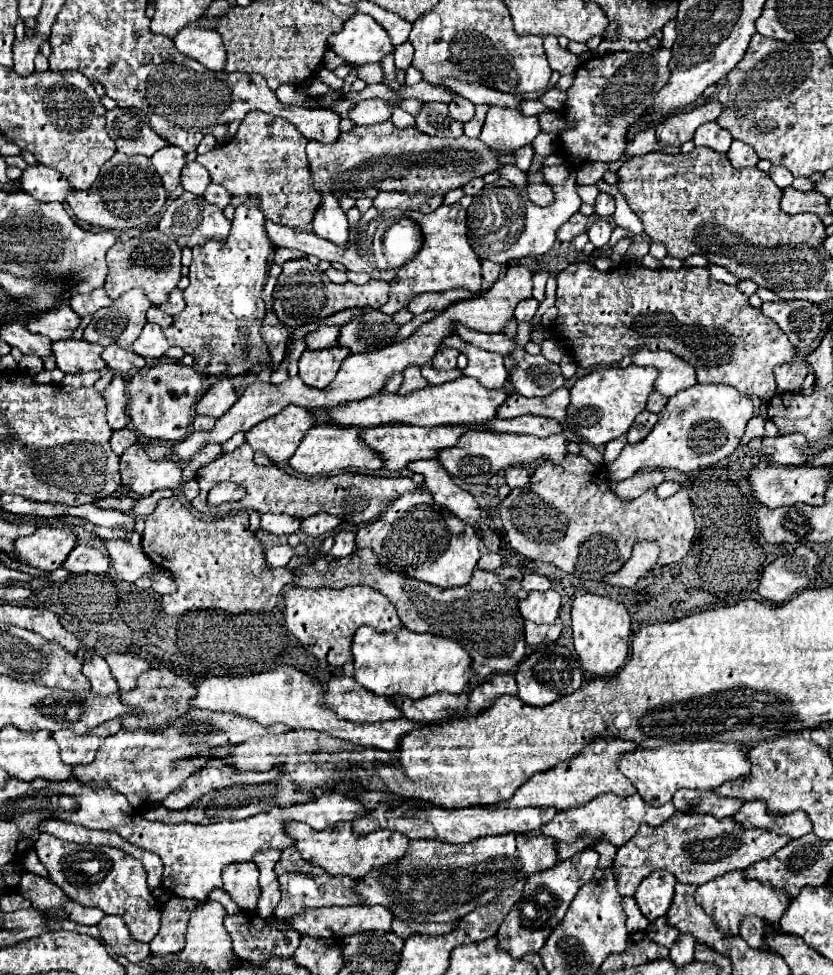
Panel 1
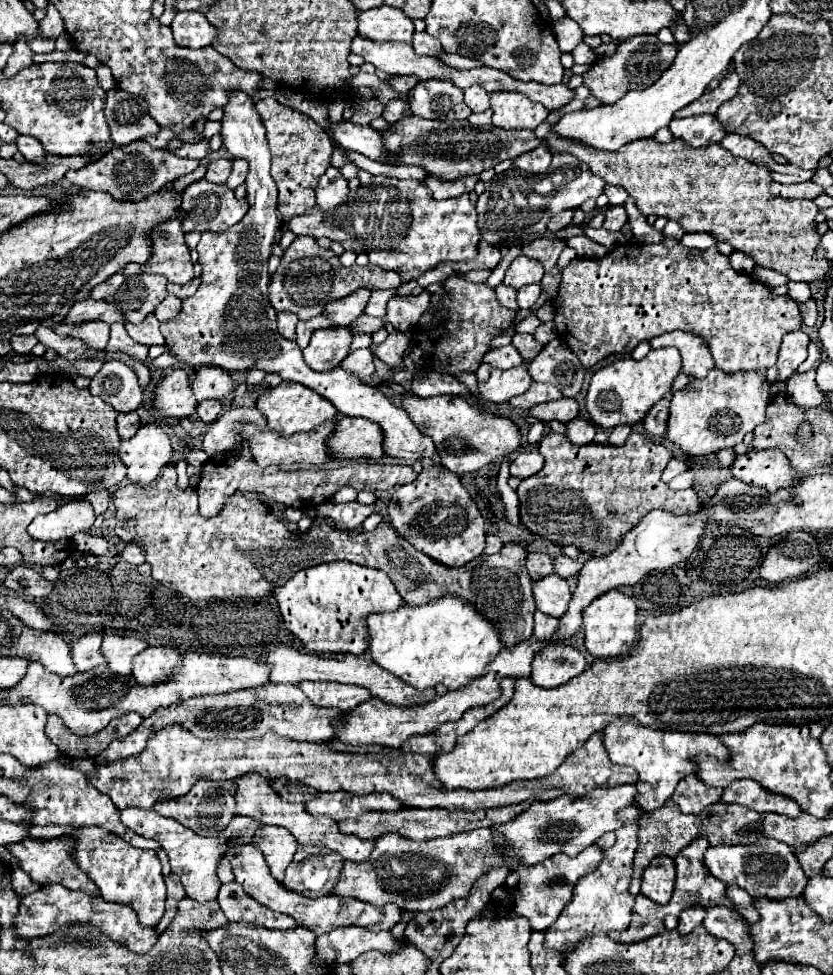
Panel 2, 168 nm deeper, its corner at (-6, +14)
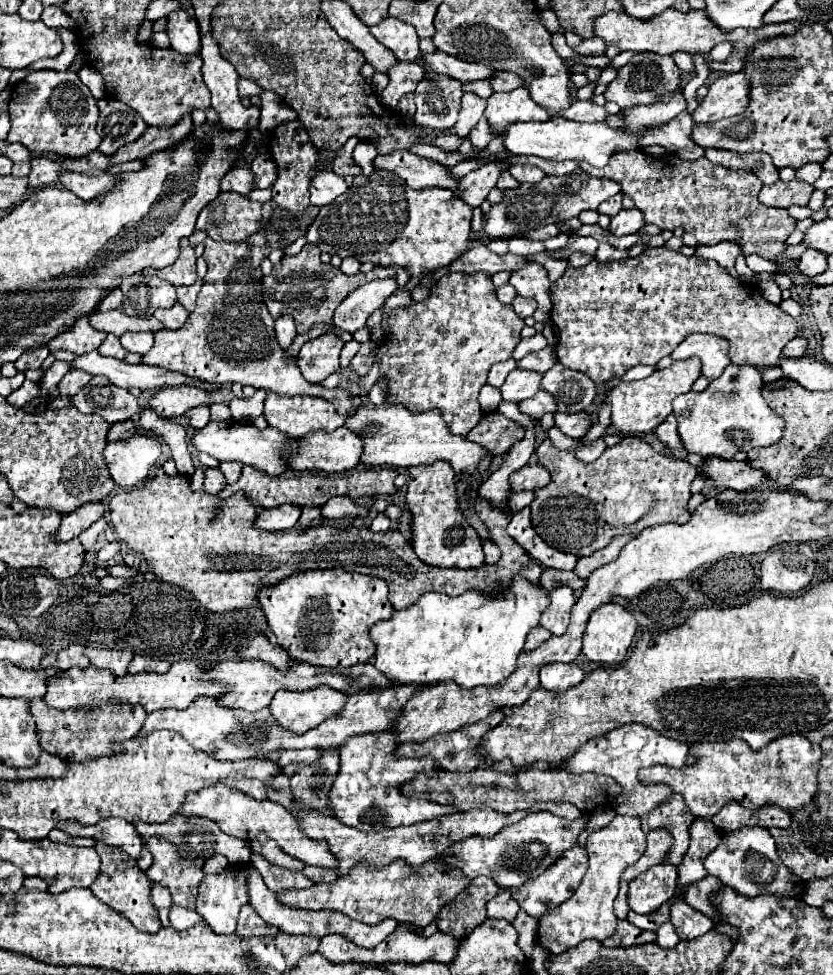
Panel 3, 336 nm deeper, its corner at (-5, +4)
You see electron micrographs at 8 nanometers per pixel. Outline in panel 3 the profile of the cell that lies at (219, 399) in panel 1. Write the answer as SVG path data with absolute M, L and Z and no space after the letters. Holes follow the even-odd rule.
M181 385L181 387L159 389L149 405L161 417L181 417L189 407L197 407L197 405L209 407L211 403L213 401L209 391L193 385Z

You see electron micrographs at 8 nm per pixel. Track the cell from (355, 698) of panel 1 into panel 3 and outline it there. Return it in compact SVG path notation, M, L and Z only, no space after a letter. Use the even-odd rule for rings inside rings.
M315 687L309 691L277 691L277 695L271 701L271 713L281 723L281 727L293 729L293 733L305 733L325 719L337 715L345 707L345 695L339 691L333 691L331 687Z

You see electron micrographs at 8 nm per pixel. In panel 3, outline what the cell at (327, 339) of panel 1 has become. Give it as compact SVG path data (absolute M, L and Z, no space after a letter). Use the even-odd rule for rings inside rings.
M383 279L361 285L357 291L353 291L353 295L345 297L345 303L341 303L341 307L337 307L333 315L333 325L355 333L357 329L365 327L367 317L377 311L385 303L385 299L395 293L395 289L395 279Z

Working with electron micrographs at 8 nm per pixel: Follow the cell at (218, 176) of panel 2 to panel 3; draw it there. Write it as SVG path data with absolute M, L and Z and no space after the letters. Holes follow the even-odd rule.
M233 167L221 179L221 191L235 191L239 195L247 195L251 189L253 187L249 167Z

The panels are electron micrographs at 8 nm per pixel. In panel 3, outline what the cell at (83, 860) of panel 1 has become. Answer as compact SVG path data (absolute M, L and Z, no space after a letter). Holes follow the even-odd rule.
M97 843L95 849L97 849L99 857L101 857L101 873L91 885L93 895L97 899L101 899L103 903L107 903L109 907L113 907L115 911L123 913L133 923L135 929L145 931L145 933L157 933L159 927L161 927L161 921L159 921L157 909L151 903L151 887L153 887L153 883L147 877L147 873L141 871L133 859L123 857L117 847Z

